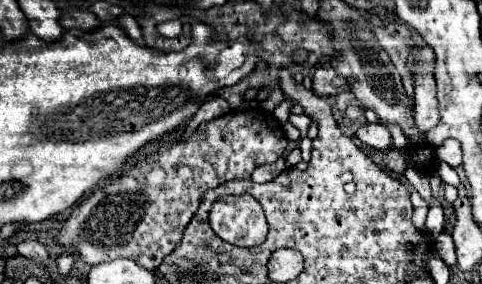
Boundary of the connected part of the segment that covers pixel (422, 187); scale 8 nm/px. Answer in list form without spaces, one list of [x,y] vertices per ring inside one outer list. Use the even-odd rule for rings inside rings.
[[[409,168],[406,169],[404,176],[407,181],[417,189],[417,193],[429,203],[429,201],[431,201],[431,187],[427,175],[416,169]]]

